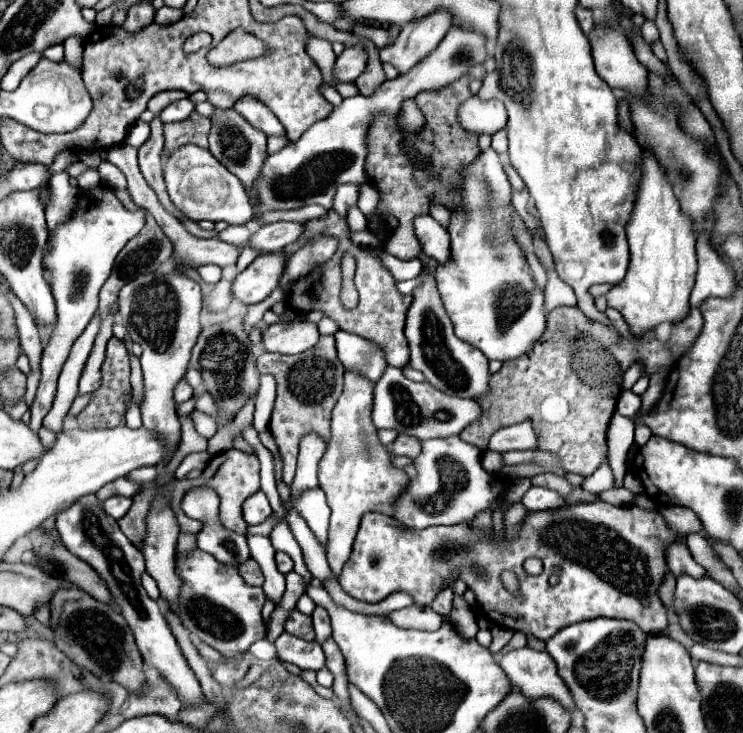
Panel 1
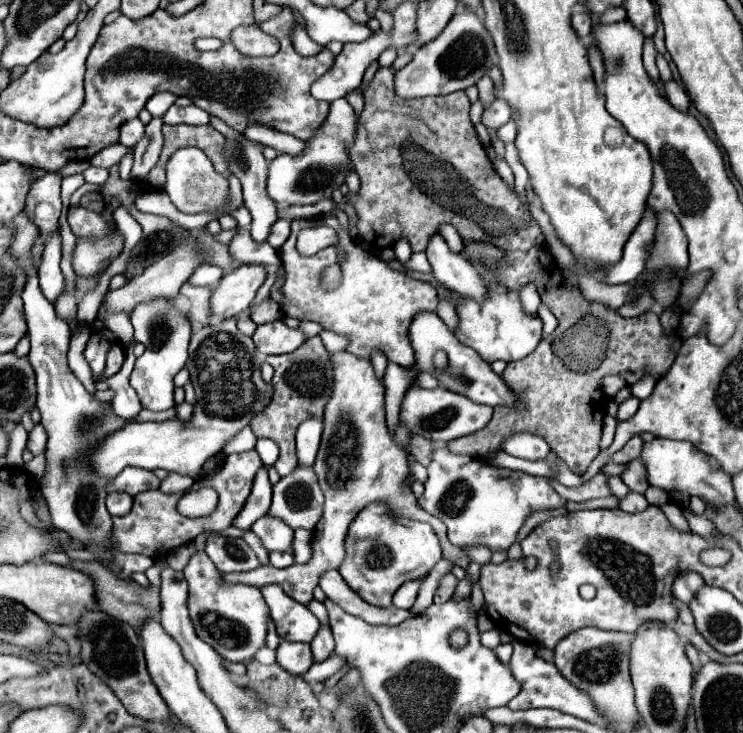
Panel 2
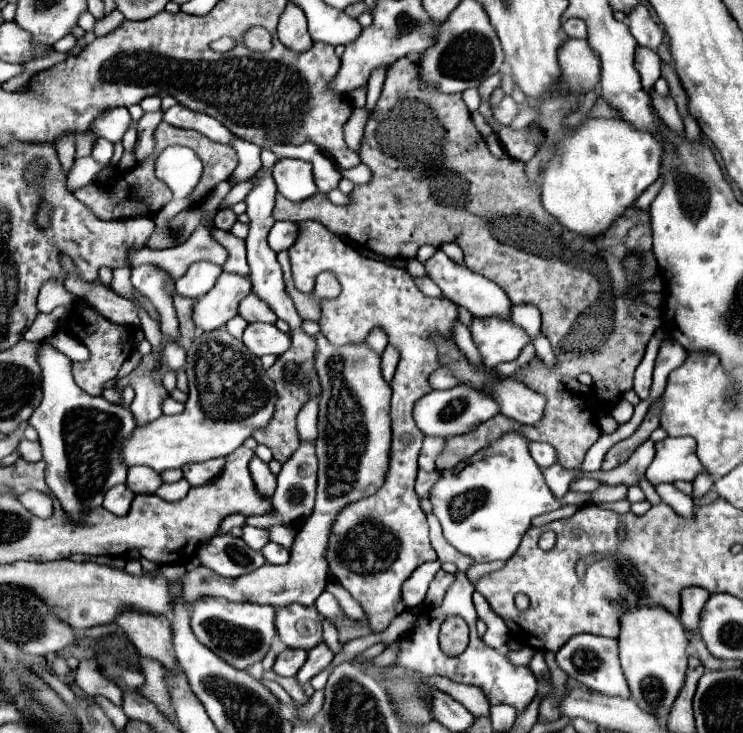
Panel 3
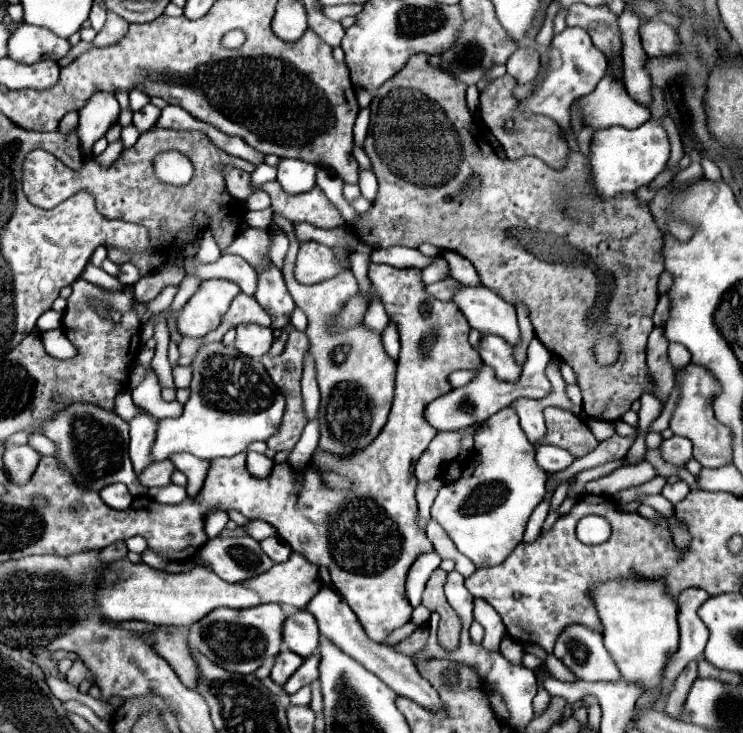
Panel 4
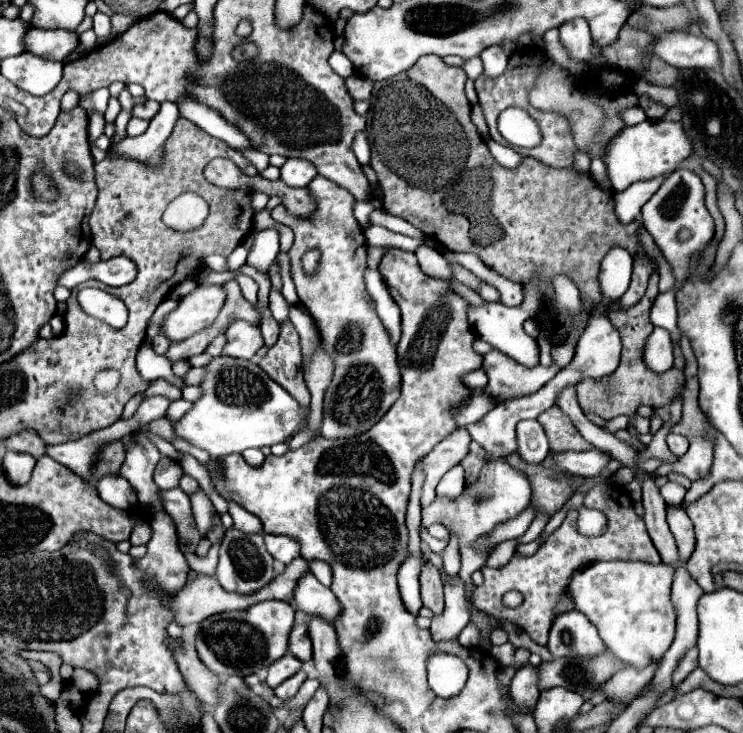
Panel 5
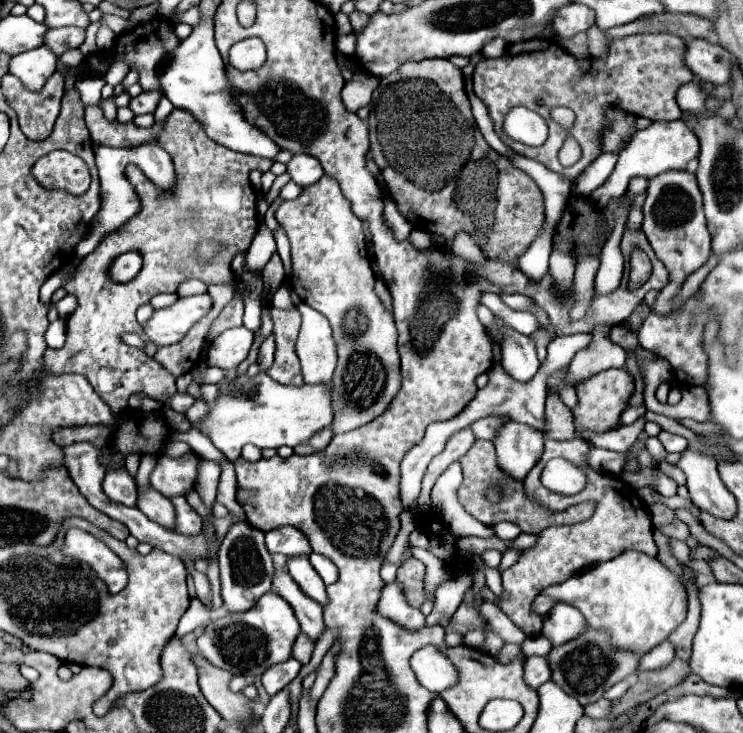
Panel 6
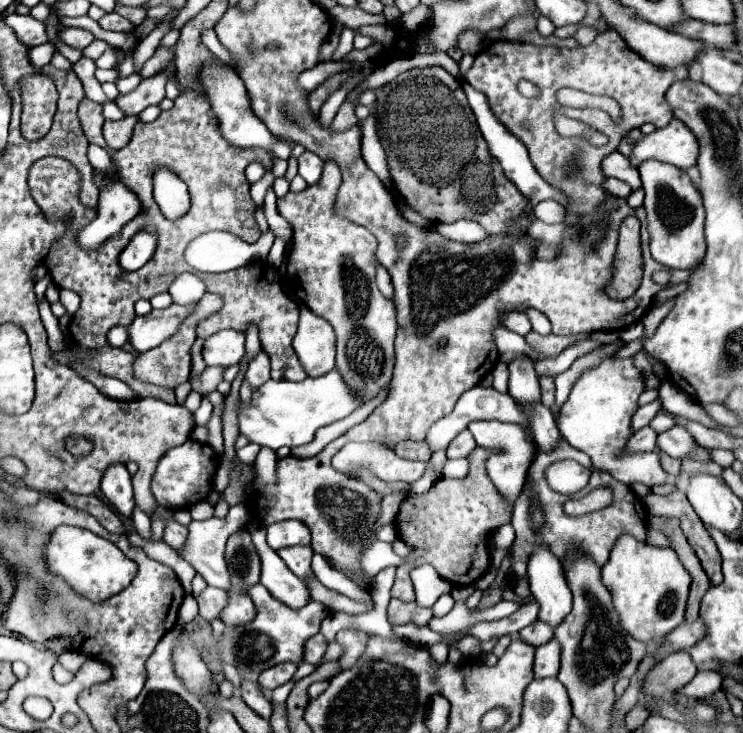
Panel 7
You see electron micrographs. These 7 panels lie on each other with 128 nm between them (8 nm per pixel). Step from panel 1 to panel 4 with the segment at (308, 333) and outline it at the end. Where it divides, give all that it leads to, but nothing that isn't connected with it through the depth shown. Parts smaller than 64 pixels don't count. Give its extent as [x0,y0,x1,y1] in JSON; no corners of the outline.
[234,324,274,358]

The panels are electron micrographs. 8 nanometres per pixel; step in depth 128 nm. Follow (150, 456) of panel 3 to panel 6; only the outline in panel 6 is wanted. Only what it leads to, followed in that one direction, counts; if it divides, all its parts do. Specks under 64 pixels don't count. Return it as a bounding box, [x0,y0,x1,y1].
[196,370,334,462]

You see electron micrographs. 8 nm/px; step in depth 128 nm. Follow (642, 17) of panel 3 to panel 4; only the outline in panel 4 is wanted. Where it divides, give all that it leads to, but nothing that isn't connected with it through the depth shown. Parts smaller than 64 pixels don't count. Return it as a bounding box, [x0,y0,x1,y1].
[640,22,680,56]

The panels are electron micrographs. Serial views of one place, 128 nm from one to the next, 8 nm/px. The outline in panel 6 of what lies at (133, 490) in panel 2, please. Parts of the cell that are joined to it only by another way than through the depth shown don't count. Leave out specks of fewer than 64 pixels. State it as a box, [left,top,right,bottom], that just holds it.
[150,452,200,498]

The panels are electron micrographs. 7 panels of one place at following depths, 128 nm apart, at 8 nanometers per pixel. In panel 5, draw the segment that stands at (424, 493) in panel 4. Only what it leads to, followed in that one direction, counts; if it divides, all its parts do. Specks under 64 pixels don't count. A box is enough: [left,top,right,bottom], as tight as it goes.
[420,526,447,554]

